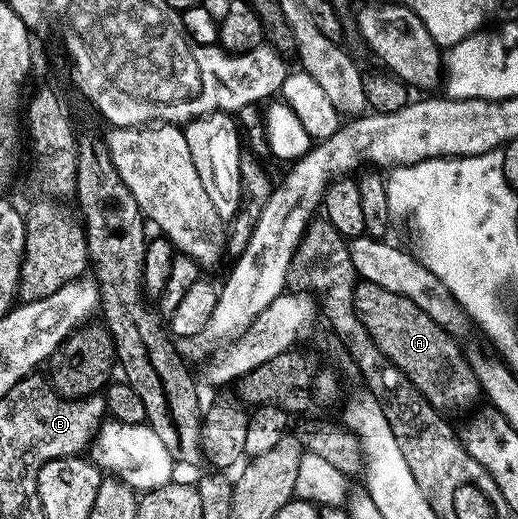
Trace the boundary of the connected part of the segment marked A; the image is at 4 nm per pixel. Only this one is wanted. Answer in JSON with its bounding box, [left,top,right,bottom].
[354,282,480,413]

